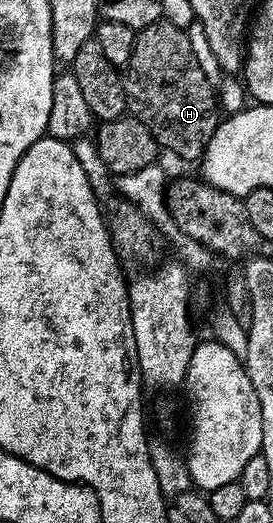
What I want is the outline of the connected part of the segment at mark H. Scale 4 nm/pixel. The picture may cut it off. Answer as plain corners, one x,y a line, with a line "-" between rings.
161,17
154,25
146,25
136,33
134,53
130,53
128,66
123,68
124,88
122,94
127,110
144,122
161,148
173,151
180,159
199,161
204,157
210,137
214,137
216,127
222,118
222,108
218,102
218,91
213,80
202,73
198,61
194,61
194,49
190,49
187,30

